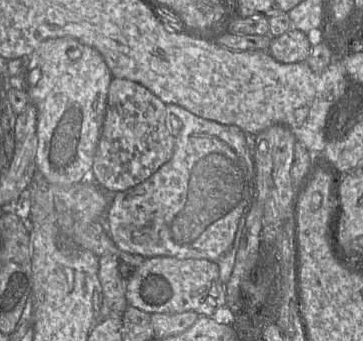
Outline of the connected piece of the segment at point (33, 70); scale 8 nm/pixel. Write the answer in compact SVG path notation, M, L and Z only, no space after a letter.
M71 37L43 41L25 61L25 89L37 108L36 168L49 184L71 186L91 174L112 79L102 55Z

